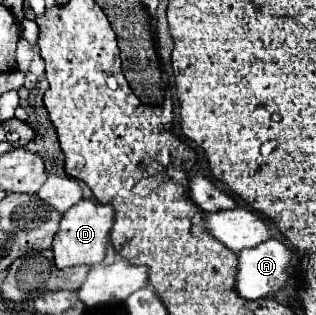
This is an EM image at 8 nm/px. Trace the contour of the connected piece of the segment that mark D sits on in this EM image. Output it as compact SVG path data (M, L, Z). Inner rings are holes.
M80 200L70 210L66 210L62 214L60 228L58 228L54 242L52 242L56 266L68 268L68 266L78 266L78 264L86 264L86 266L100 264L106 254L106 244L108 244L108 236L112 230L112 220L114 220L112 206L104 206L104 204L90 202L90 200Z

